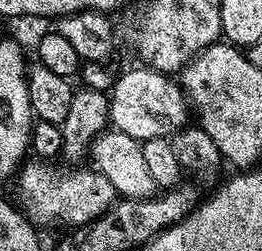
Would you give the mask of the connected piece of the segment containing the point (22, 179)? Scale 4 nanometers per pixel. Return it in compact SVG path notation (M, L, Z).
M29 159L20 166L19 172L16 174L17 181L17 197L16 204L22 213L25 214L30 225L34 227L42 227L41 225L69 225L65 227L80 227L88 225L90 221L101 217L106 211L117 204L119 194L115 191L114 184L110 183L107 175L97 172L92 167L86 169L77 169L81 167L73 167L69 169L56 169L56 164L46 163L41 159Z

